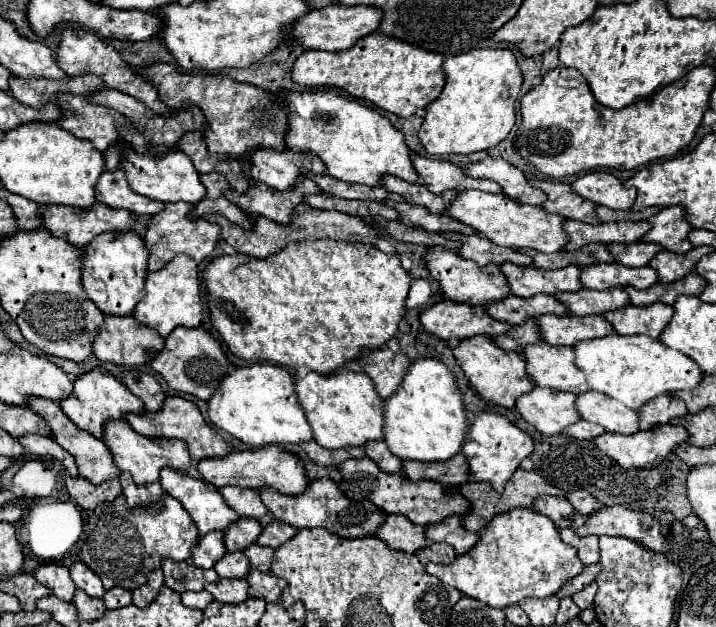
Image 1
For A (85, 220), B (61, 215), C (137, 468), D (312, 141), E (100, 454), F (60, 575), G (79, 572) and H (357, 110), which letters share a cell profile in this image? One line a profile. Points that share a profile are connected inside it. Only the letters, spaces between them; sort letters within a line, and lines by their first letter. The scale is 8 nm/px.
A B
C
D H
E
F
G

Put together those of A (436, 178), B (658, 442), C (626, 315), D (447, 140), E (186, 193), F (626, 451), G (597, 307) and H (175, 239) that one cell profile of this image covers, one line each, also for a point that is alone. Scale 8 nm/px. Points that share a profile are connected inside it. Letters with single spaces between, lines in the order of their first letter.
A
B F
C
D
E
G
H

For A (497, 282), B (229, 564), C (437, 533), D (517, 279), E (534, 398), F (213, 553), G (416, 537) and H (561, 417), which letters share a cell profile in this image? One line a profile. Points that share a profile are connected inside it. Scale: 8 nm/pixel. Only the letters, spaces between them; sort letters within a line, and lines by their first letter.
A
B
C
D
E H
F
G

